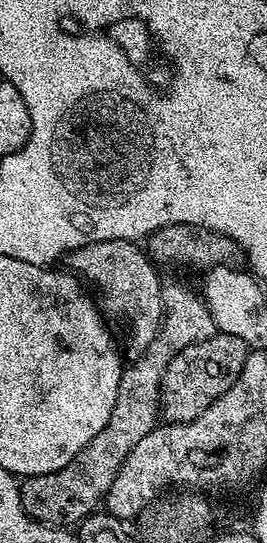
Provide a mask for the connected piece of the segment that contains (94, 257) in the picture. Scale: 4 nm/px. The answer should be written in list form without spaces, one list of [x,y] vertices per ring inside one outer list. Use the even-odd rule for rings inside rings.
[[[132,240],[95,242],[72,249],[68,253],[68,260],[68,271],[80,277],[86,285],[94,284],[97,287],[95,296],[102,313],[110,321],[125,320],[126,326],[129,327],[131,347],[143,350],[157,337],[163,315],[161,311],[163,280],[162,277],[157,277],[158,269],[144,247],[138,246]]]

